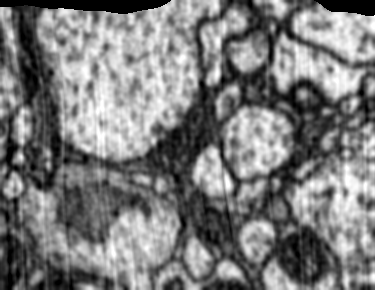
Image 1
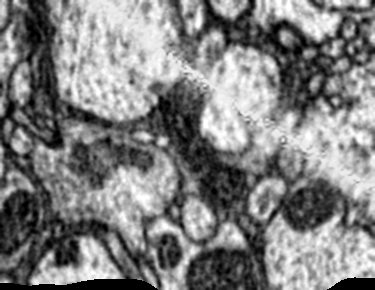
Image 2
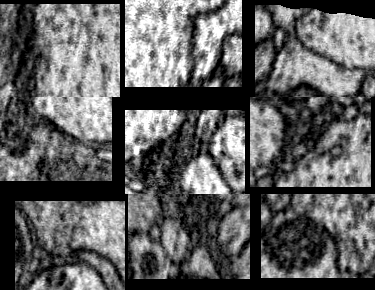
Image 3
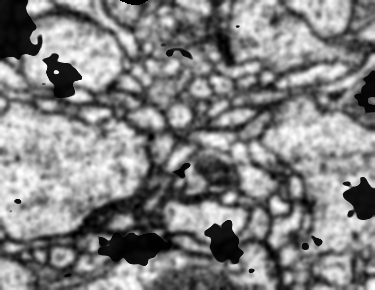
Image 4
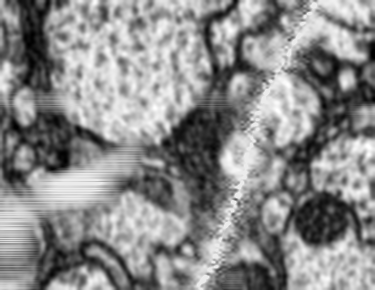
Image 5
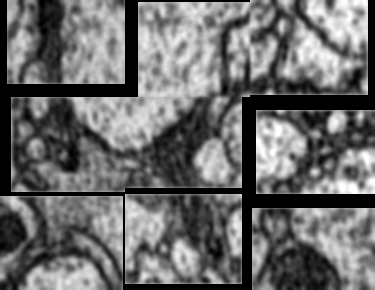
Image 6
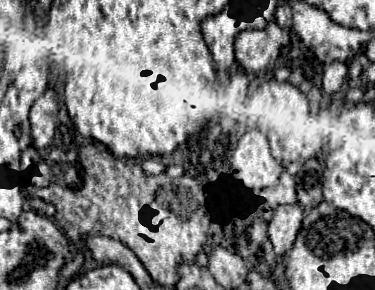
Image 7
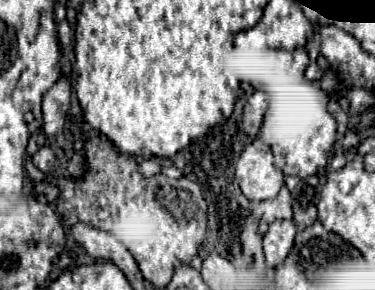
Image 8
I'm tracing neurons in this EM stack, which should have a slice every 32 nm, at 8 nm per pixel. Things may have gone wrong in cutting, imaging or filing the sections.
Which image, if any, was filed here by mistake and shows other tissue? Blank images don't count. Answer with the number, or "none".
4

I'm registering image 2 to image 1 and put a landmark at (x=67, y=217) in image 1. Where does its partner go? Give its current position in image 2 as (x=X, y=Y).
(x=76, y=171)

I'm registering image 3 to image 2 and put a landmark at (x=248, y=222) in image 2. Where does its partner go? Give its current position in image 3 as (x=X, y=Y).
(x=219, y=251)

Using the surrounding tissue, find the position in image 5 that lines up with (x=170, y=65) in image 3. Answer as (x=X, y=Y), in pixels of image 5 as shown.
(x=191, y=62)

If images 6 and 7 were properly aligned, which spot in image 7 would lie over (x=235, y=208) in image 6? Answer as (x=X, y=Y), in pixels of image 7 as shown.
(x=280, y=207)

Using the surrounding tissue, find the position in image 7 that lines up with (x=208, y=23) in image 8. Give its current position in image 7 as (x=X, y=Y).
(x=173, y=14)

